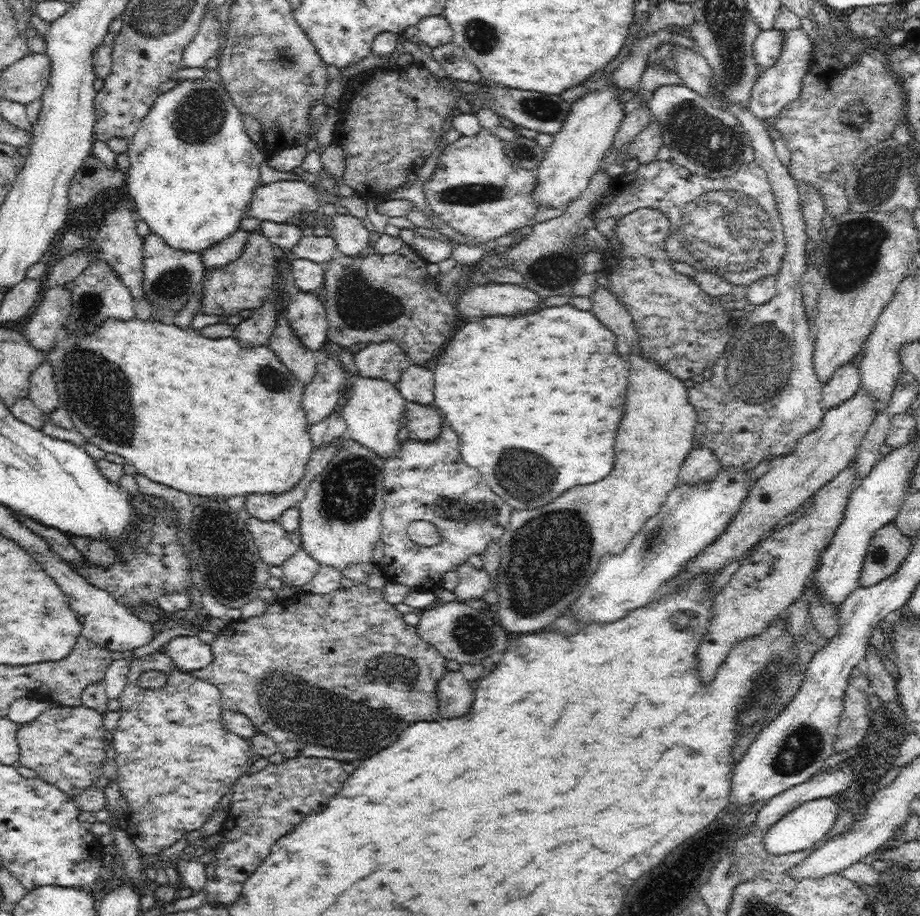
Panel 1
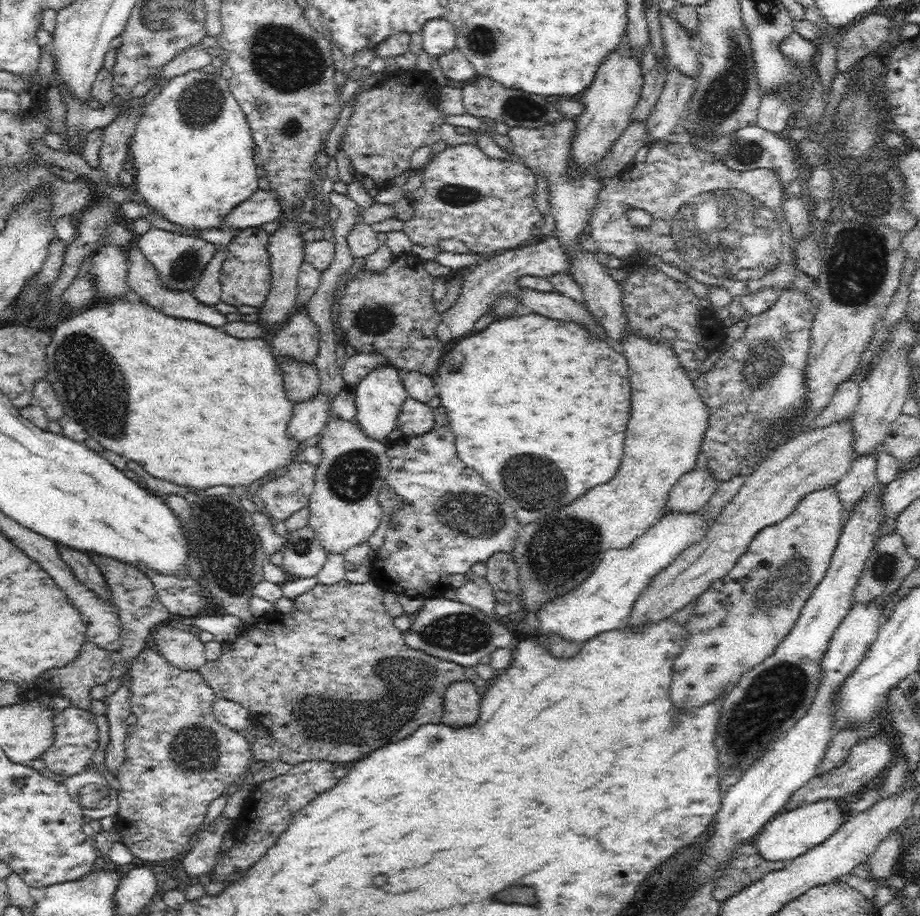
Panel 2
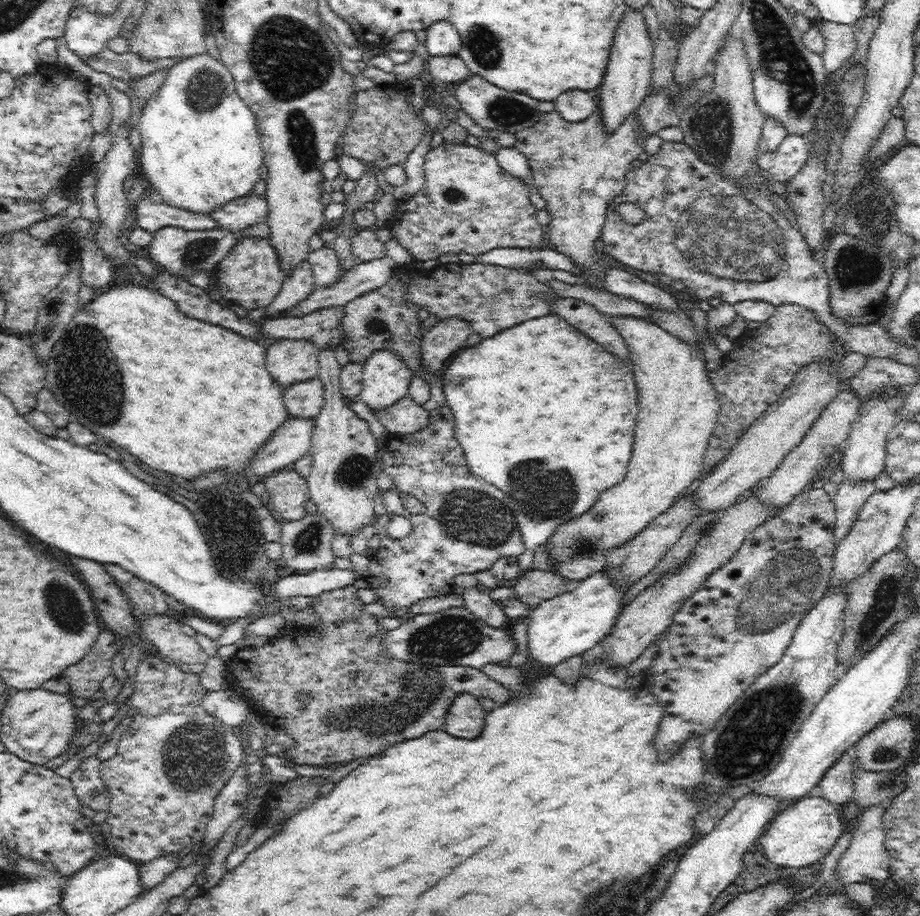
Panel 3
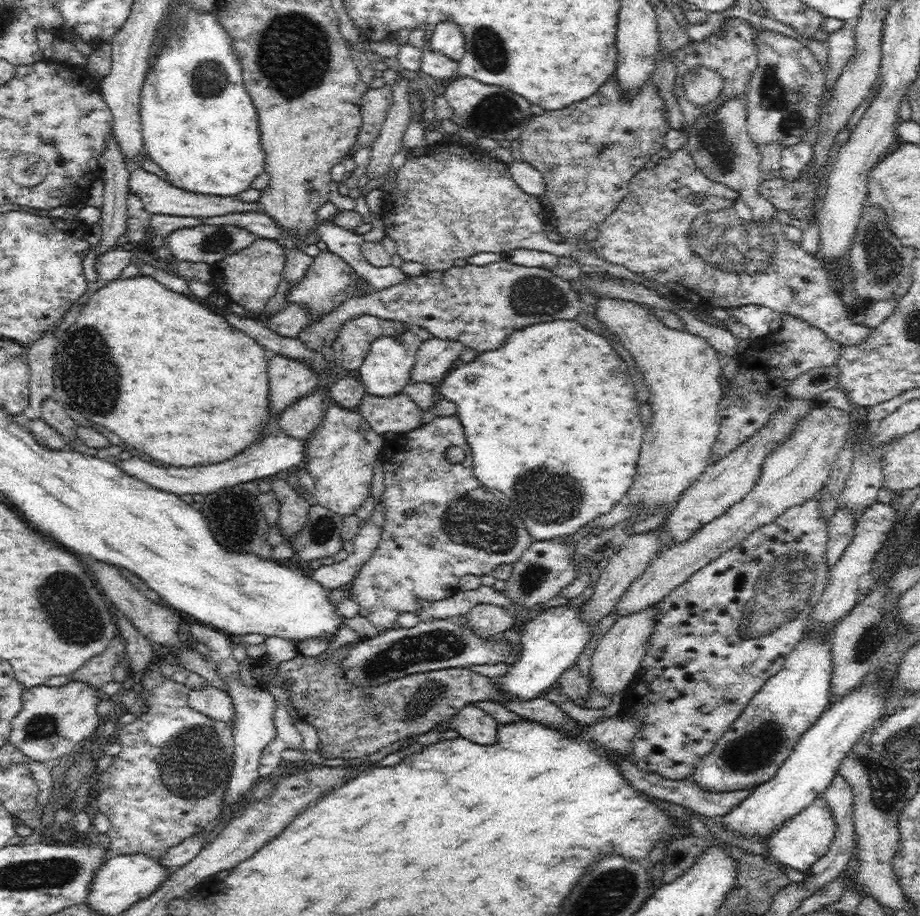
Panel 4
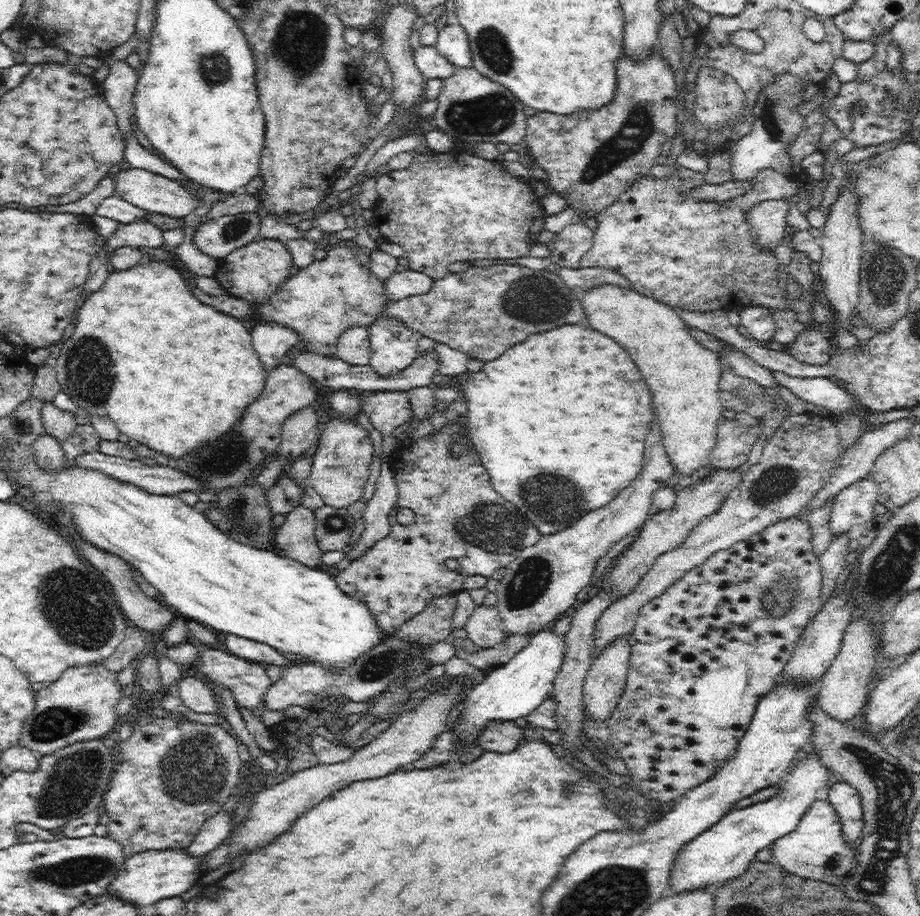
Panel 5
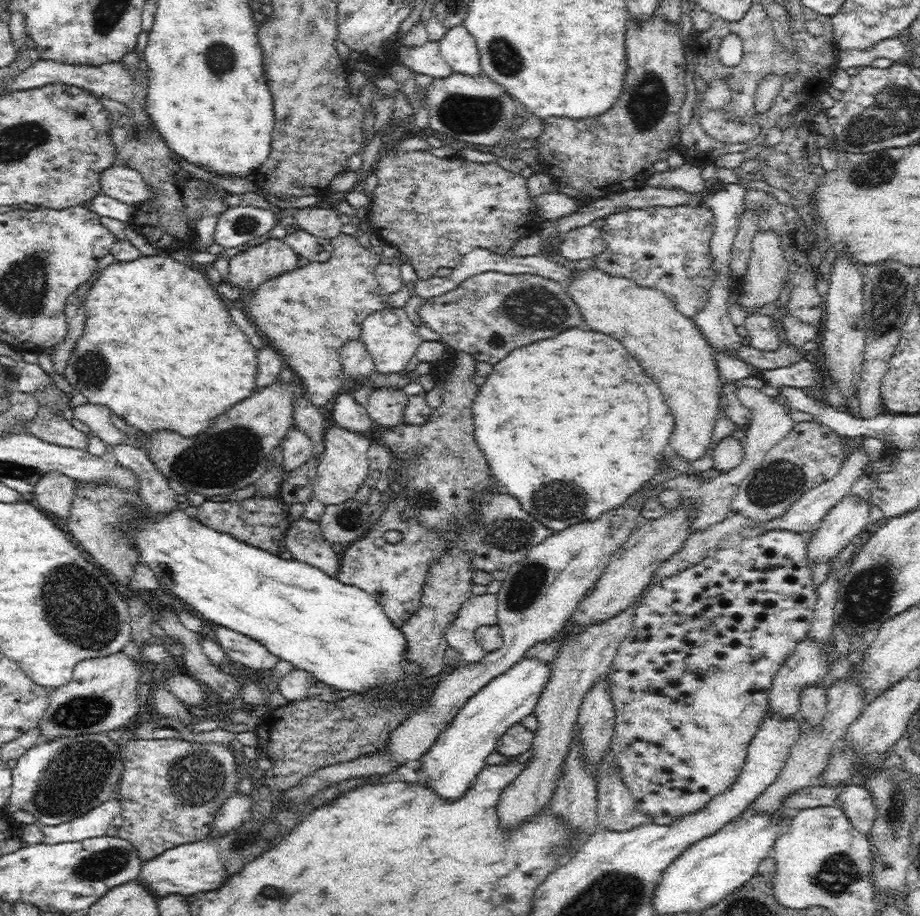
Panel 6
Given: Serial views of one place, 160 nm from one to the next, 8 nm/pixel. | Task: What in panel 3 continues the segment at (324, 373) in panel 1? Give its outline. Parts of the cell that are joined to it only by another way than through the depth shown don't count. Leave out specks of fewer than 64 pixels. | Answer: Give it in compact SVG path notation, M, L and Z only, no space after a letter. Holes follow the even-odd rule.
M289 417L249 460L247 469L238 475L262 476L285 470L309 453L314 427L314 419Z

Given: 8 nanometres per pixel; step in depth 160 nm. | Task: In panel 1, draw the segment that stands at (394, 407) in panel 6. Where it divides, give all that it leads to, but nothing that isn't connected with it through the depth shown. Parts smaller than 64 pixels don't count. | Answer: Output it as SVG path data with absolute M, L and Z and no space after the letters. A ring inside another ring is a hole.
M407 401L405 412L408 419L409 438L417 441L432 441L441 431L442 412L437 407Z

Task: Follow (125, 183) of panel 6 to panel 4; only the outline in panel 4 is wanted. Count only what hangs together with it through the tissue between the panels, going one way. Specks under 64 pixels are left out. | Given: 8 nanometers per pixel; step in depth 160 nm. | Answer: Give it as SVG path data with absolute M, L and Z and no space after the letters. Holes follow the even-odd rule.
M132 167L130 176L130 190L144 204L150 214L166 214L169 216L196 216L208 219L211 217L226 216L226 214L242 214L242 212L260 212L259 202L246 203L235 196L218 197L217 195L198 194L189 190L177 188L156 174L150 174L142 168Z

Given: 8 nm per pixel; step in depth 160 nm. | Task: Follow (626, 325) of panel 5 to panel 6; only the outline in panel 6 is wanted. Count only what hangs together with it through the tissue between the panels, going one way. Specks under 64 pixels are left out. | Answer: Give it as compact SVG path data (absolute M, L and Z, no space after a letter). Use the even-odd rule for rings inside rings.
M596 267L575 271L567 288L590 330L604 332L620 340L628 352L644 366L646 374L660 386L668 408L676 420L670 446L688 460L702 458L720 418L721 376L715 352L694 318L678 312L660 290L642 287L620 276L605 274Z

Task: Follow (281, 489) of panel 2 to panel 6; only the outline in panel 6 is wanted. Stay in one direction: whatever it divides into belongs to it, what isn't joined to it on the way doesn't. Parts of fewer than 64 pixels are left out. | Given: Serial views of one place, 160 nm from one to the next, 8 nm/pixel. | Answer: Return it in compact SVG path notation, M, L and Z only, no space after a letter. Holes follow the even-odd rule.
M306 517L292 521L282 543L284 550L289 550L296 560L307 562L322 569L330 576L338 576L341 555L332 550L322 535L322 527Z

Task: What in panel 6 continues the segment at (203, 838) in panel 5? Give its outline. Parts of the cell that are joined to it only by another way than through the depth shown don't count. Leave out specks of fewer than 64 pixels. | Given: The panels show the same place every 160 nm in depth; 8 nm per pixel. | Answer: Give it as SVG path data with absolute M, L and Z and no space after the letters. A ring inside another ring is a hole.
M239 791L229 796L219 808L214 818L214 828L210 830L208 837L224 836L237 829L252 814L252 794L240 794Z

